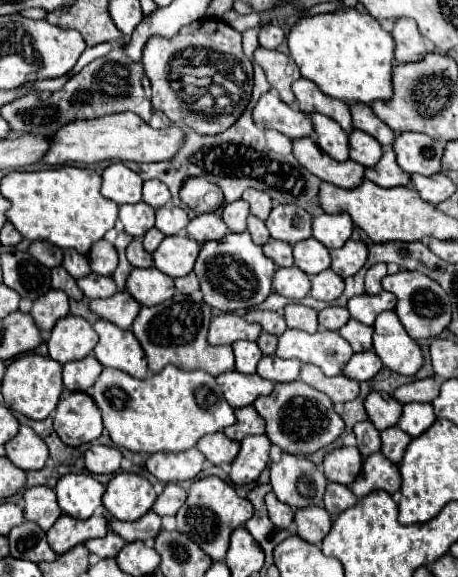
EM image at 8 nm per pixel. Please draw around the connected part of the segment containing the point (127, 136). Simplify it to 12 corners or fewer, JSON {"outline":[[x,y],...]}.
{"outline":[[133,112],[73,120],[43,164],[163,162],[179,126],[153,130]]}

